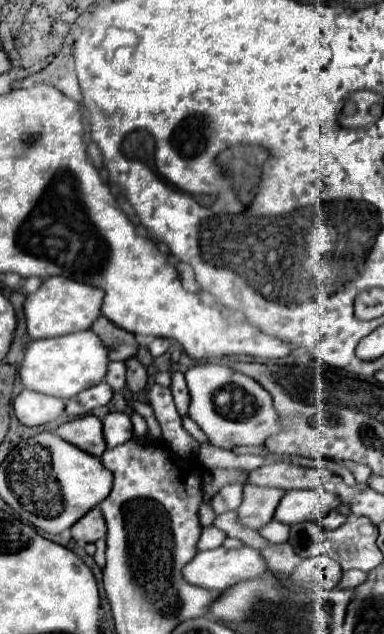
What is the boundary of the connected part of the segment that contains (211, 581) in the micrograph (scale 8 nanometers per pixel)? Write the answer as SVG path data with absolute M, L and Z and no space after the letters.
M217 547L211 551L201 551L197 553L185 567L183 567L183 577L187 583L203 587L203 589L211 589L211 591L225 591L241 581L249 581L251 577L261 577L265 573L265 561L261 561L261 553L253 547L239 547L239 549L229 549L225 551L225 547Z

